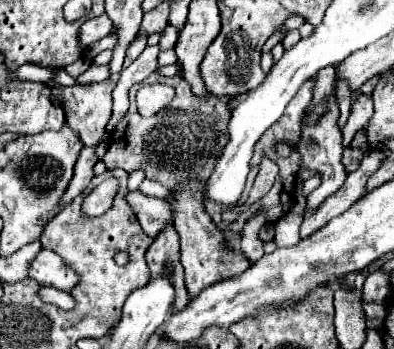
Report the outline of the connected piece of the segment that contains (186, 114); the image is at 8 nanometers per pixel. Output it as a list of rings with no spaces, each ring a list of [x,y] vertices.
[[[182,76],[164,78],[164,82],[176,88],[176,96],[164,110],[150,118],[138,114],[134,88],[130,90],[130,110],[114,128],[112,144],[102,160],[108,168],[124,168],[126,172],[144,170],[148,180],[158,180],[170,192],[176,192],[184,182],[198,180],[206,194],[210,172],[228,142],[228,122],[234,108],[234,96],[196,96]]]

